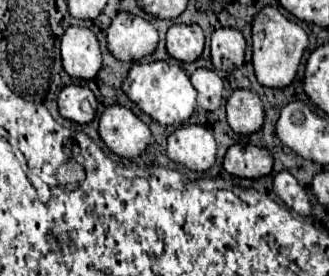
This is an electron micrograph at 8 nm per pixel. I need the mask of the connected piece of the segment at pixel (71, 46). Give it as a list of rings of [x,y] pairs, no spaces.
[[[69,25],[61,37],[61,59],[71,77],[93,79],[101,69],[101,49],[95,33],[87,27]]]

